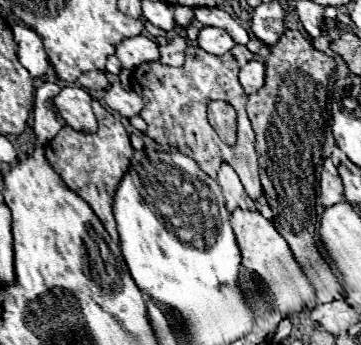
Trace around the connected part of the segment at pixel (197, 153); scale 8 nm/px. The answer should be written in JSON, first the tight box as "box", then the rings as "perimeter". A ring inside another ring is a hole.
{"box":[132,46,262,200],"perimeter":[[[200,46],[186,48],[186,62],[182,68],[164,66],[158,60],[146,62],[132,70],[132,84],[140,88],[140,96],[144,100],[144,108],[140,112],[142,120],[148,124],[146,136],[160,145],[176,146],[182,154],[194,158],[200,168],[216,178],[222,162],[234,166],[236,174],[240,176],[242,184],[246,186],[246,194],[252,200],[262,196],[262,186],[258,178],[258,156],[254,150],[254,130],[246,116],[246,92],[238,82],[238,70],[242,60],[252,60],[254,54],[246,46],[236,46],[234,50],[214,56],[204,52]],[[238,50],[238,52],[236,52]],[[210,100],[226,100],[238,112],[238,140],[234,146],[220,142],[218,134],[206,120],[206,106]]]}

